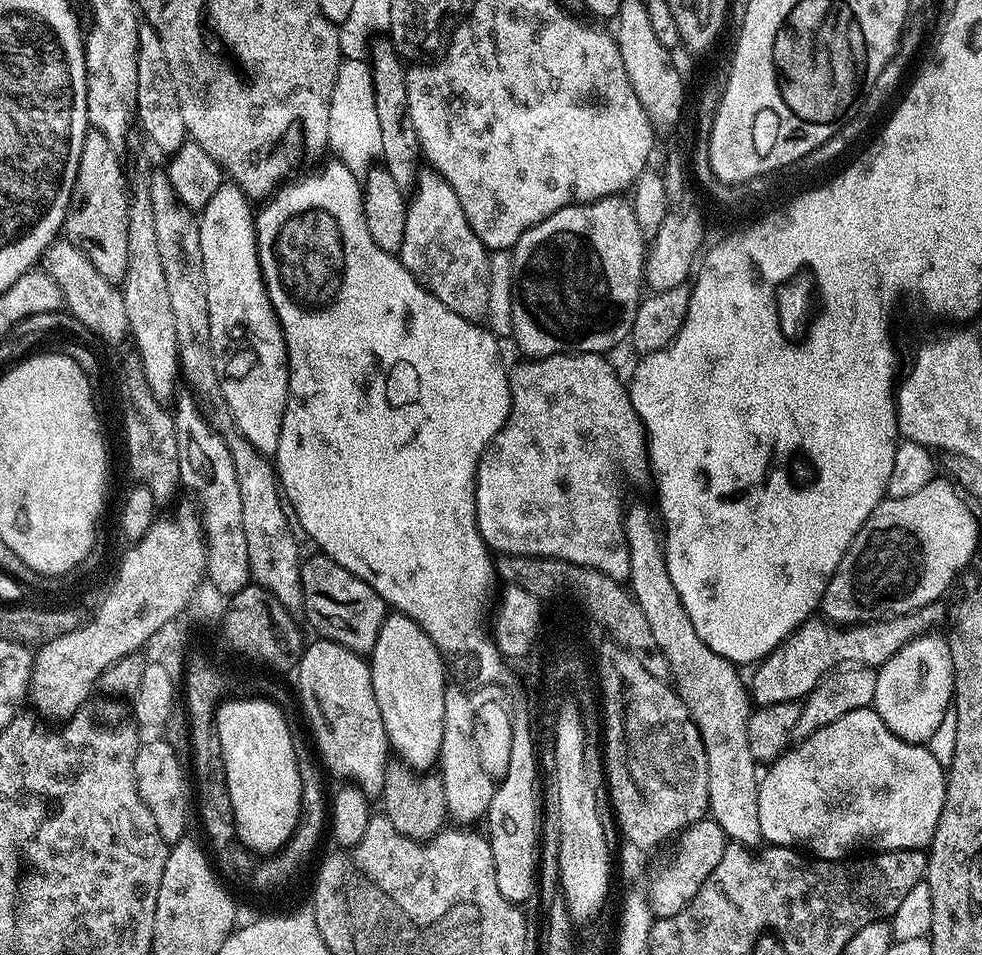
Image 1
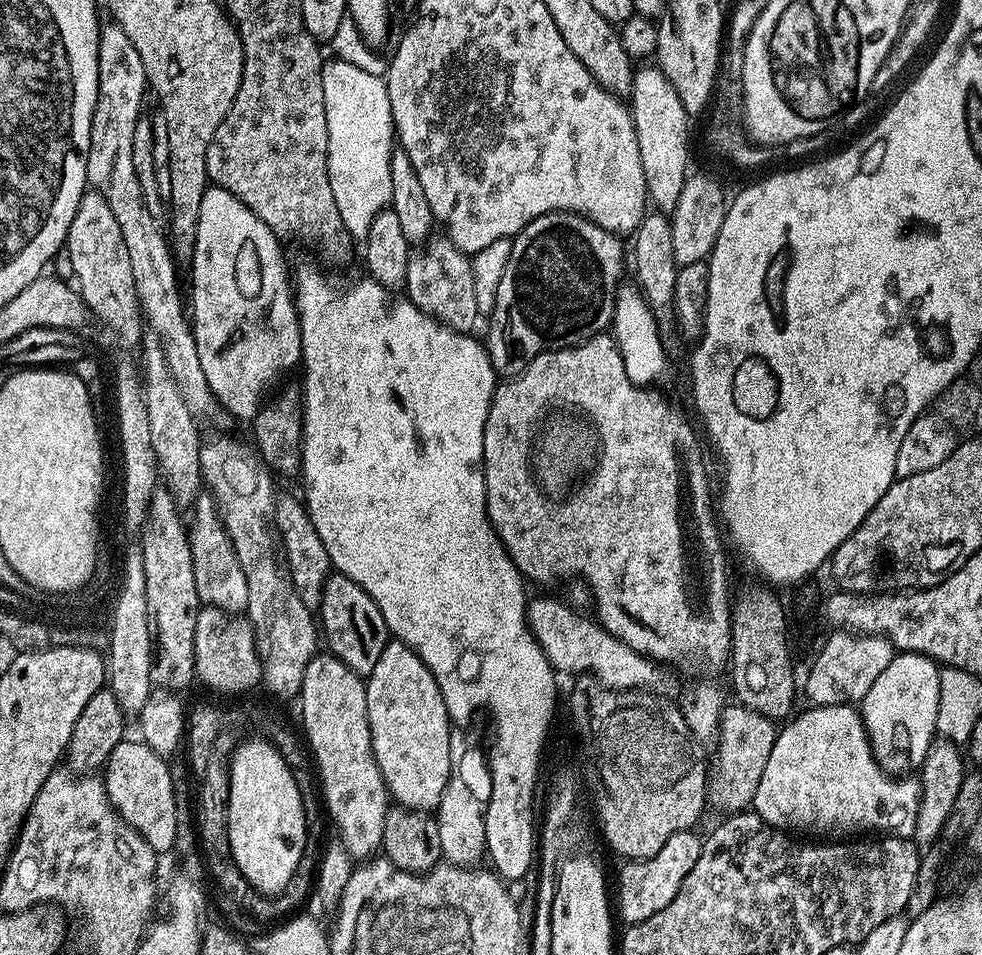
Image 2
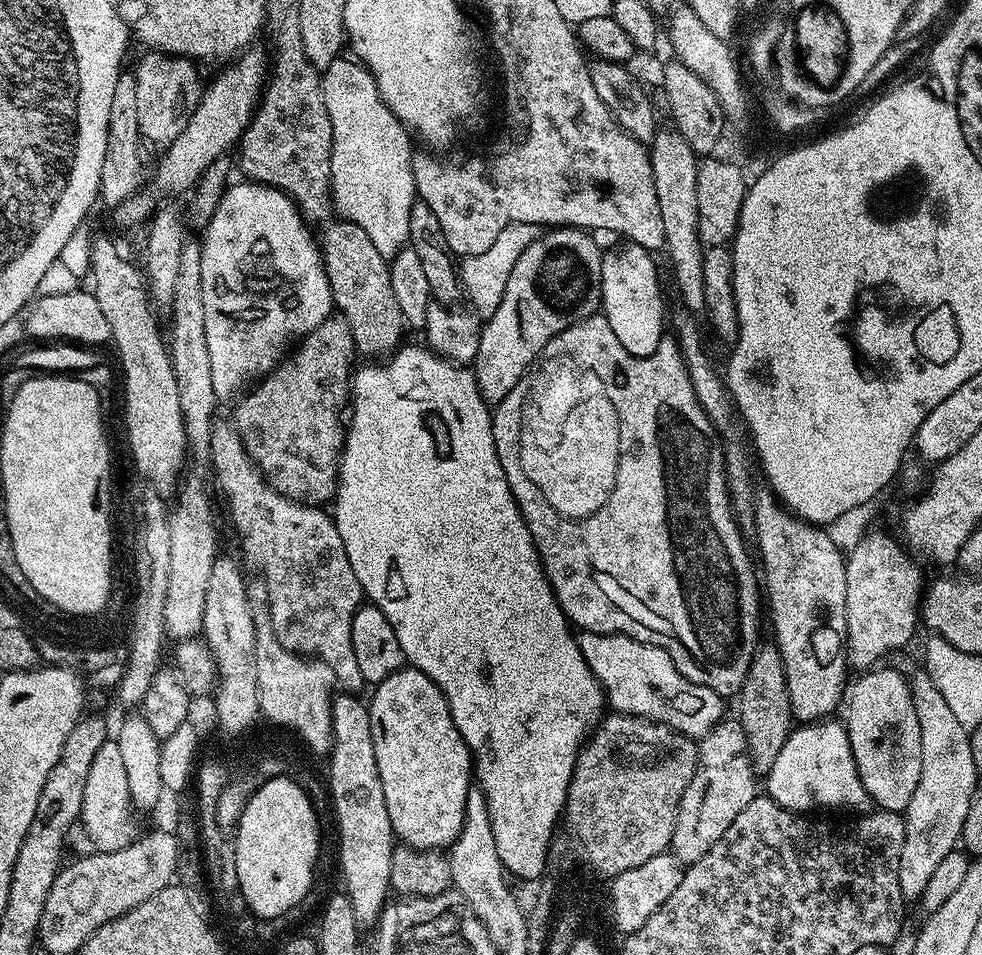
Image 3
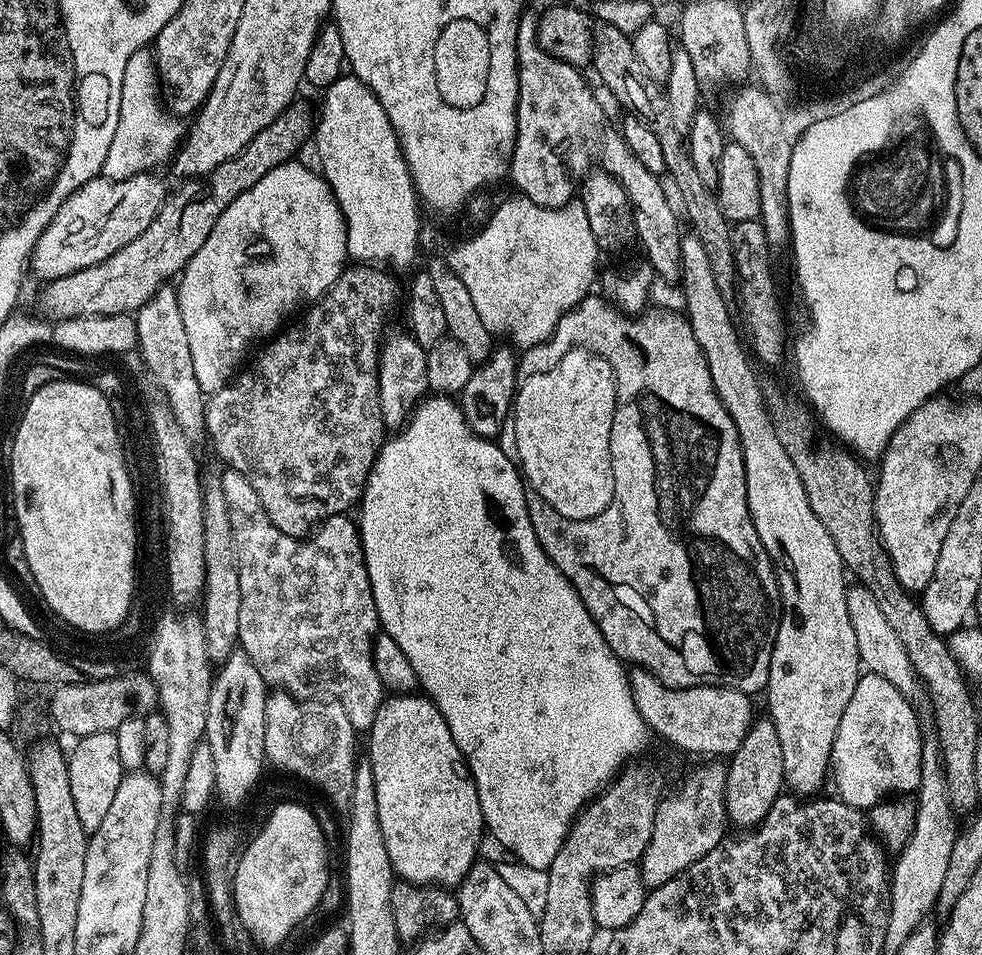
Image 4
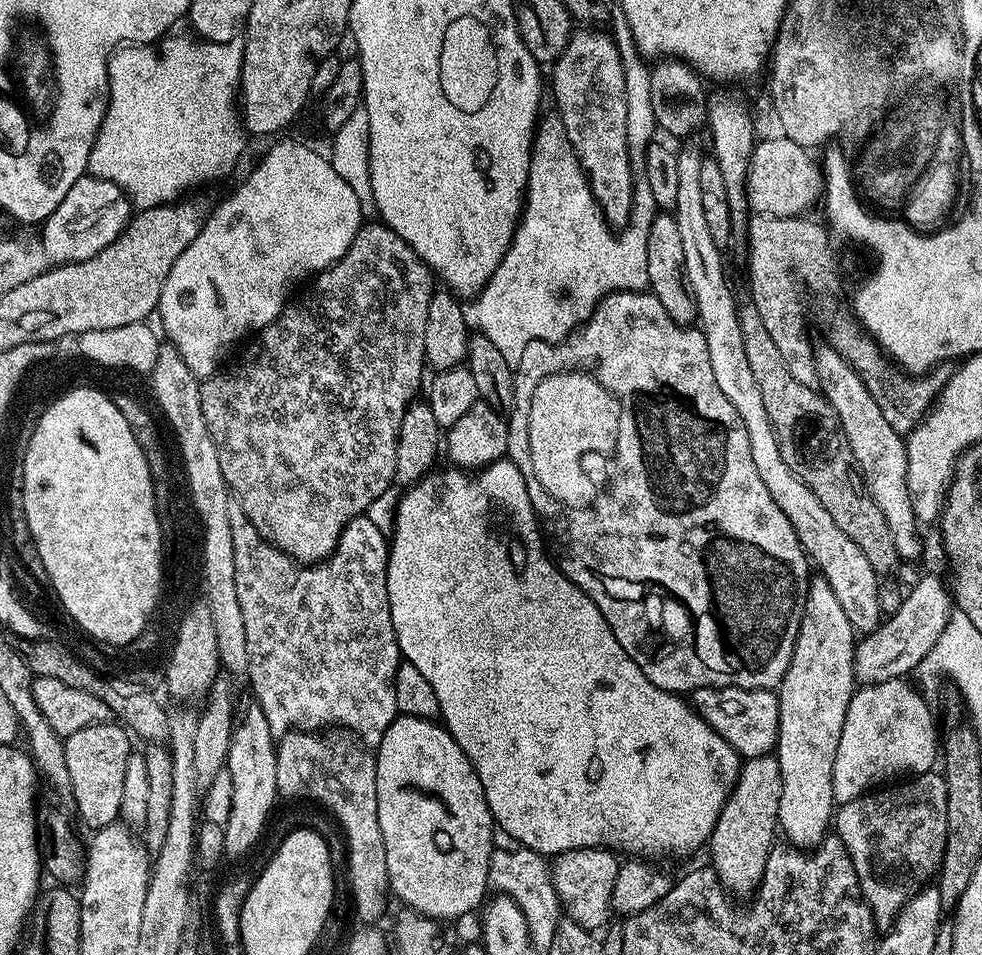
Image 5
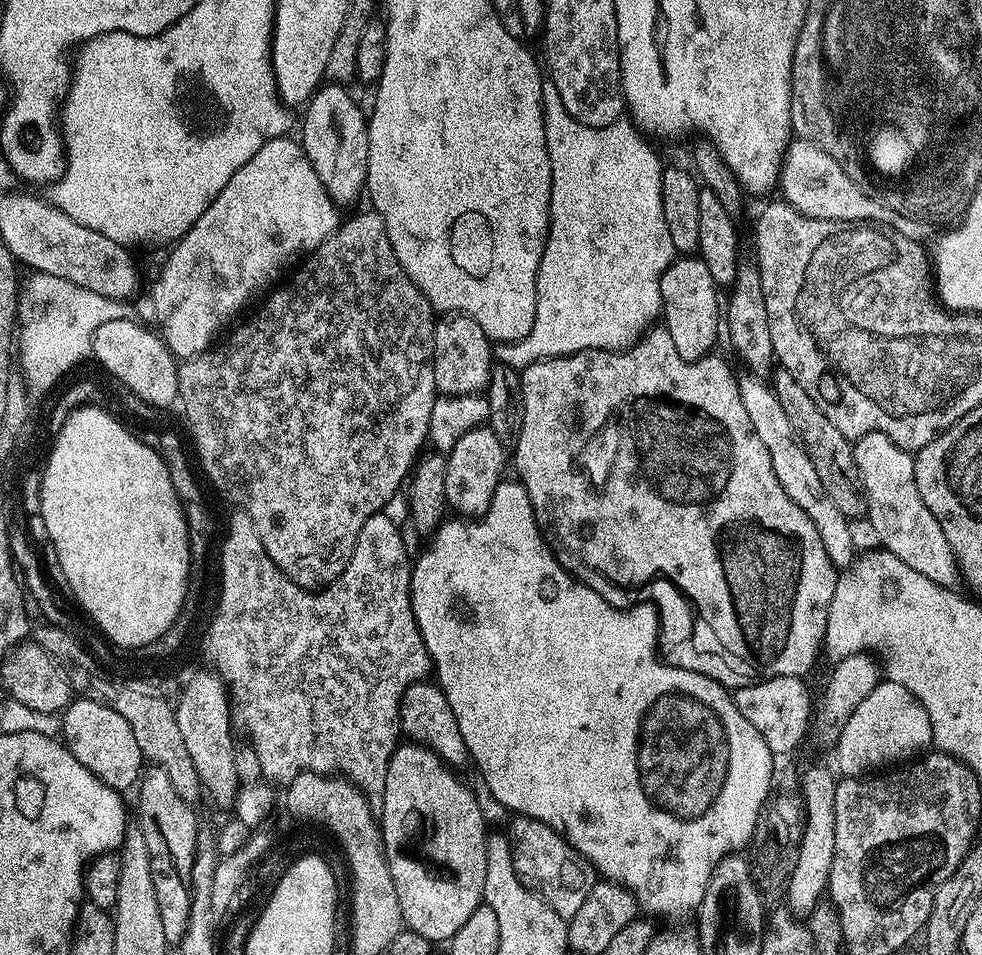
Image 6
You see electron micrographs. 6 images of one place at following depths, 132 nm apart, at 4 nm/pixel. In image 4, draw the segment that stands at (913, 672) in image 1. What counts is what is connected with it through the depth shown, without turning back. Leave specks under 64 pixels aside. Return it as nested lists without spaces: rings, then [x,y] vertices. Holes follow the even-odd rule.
[[[869,671],[861,675],[834,738],[831,767],[839,799],[852,808],[870,810],[885,798],[919,789],[924,736],[916,716],[917,709],[886,678]]]

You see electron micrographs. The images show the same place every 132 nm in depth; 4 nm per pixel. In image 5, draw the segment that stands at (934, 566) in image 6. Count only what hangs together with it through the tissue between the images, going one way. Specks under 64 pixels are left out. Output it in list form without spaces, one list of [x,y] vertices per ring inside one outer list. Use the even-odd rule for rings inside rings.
[[[831,343],[817,347],[812,353],[813,370],[815,372],[815,387],[825,402],[836,411],[842,430],[850,442],[852,456],[856,460],[856,467],[860,469],[864,483],[868,486],[868,493],[874,498],[878,510],[886,518],[886,526],[890,526],[890,538],[894,538],[894,550],[901,561],[916,560],[920,556],[920,536],[916,533],[918,521],[908,501],[908,487],[906,486],[906,452],[904,450],[905,437],[886,422],[882,410],[878,410],[878,402],[866,390],[862,378],[838,354]]]

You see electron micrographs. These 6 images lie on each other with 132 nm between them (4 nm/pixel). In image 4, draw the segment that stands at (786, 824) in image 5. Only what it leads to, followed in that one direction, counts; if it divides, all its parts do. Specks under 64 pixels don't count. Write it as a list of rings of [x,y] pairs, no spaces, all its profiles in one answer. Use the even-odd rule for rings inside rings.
[[[684,234],[680,238],[679,283],[684,284],[683,311],[694,330],[694,338],[698,338],[698,346],[702,346],[706,366],[710,366],[710,382],[714,382],[714,390],[738,430],[746,474],[746,502],[752,515],[754,530],[758,530],[758,538],[762,546],[766,546],[766,554],[776,568],[776,581],[780,583],[782,611],[774,642],[774,654],[770,654],[766,695],[767,715],[774,722],[778,738],[782,742],[784,782],[795,795],[812,798],[819,793],[816,791],[823,786],[824,779],[827,776],[829,779],[834,738],[838,734],[838,726],[842,723],[846,705],[854,695],[854,686],[858,686],[862,675],[858,638],[854,638],[854,626],[850,626],[850,610],[846,610],[846,594],[850,584],[849,581],[844,581],[844,559],[842,554],[838,554],[838,546],[834,546],[834,538],[826,534],[826,526],[818,522],[818,514],[814,514],[813,508],[810,507],[810,498],[806,498],[806,486],[802,486],[802,478],[798,478],[798,469],[795,468],[794,462],[790,462],[790,454],[786,454],[782,442],[778,442],[772,415],[768,413],[760,389],[761,377],[756,377],[756,372],[748,361],[749,349],[736,333],[736,324],[732,321],[733,309],[722,298],[718,282],[714,282],[714,269],[710,266],[706,246],[702,246],[702,242],[694,234]]]

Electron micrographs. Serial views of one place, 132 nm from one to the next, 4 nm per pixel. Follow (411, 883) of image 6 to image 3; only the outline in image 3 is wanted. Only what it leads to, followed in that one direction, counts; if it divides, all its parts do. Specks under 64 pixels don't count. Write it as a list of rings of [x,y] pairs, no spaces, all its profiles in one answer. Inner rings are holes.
[[[405,666],[399,668],[390,678],[386,678],[381,684],[375,685],[371,689],[372,701],[367,701],[370,718],[370,733],[373,734],[374,755],[378,766],[378,778],[382,778],[382,794],[386,794],[386,814],[390,814],[390,826],[392,835],[401,845],[409,848],[422,848],[425,850],[444,850],[451,846],[458,838],[458,834],[464,825],[464,815],[466,814],[466,798],[468,789],[473,783],[474,765],[472,754],[469,752],[462,734],[458,734],[458,726],[454,726],[454,718],[450,714],[450,706],[442,694],[442,690],[426,674],[422,674],[414,667]]]

